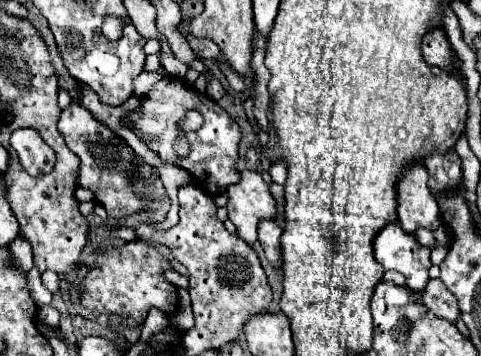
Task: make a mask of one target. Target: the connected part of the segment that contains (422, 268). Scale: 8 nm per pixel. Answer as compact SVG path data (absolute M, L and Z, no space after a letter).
M399 223L385 225L375 241L375 259L385 267L405 275L405 283L413 291L421 291L429 281L429 247L419 245L413 233L405 233Z

